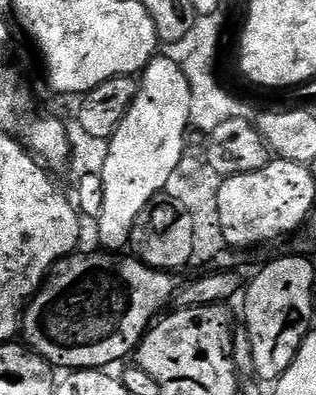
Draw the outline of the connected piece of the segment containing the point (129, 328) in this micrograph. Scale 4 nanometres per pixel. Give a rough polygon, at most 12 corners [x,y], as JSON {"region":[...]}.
{"region":[[66,256],[23,312],[24,343],[108,369],[174,299],[168,271]]}

